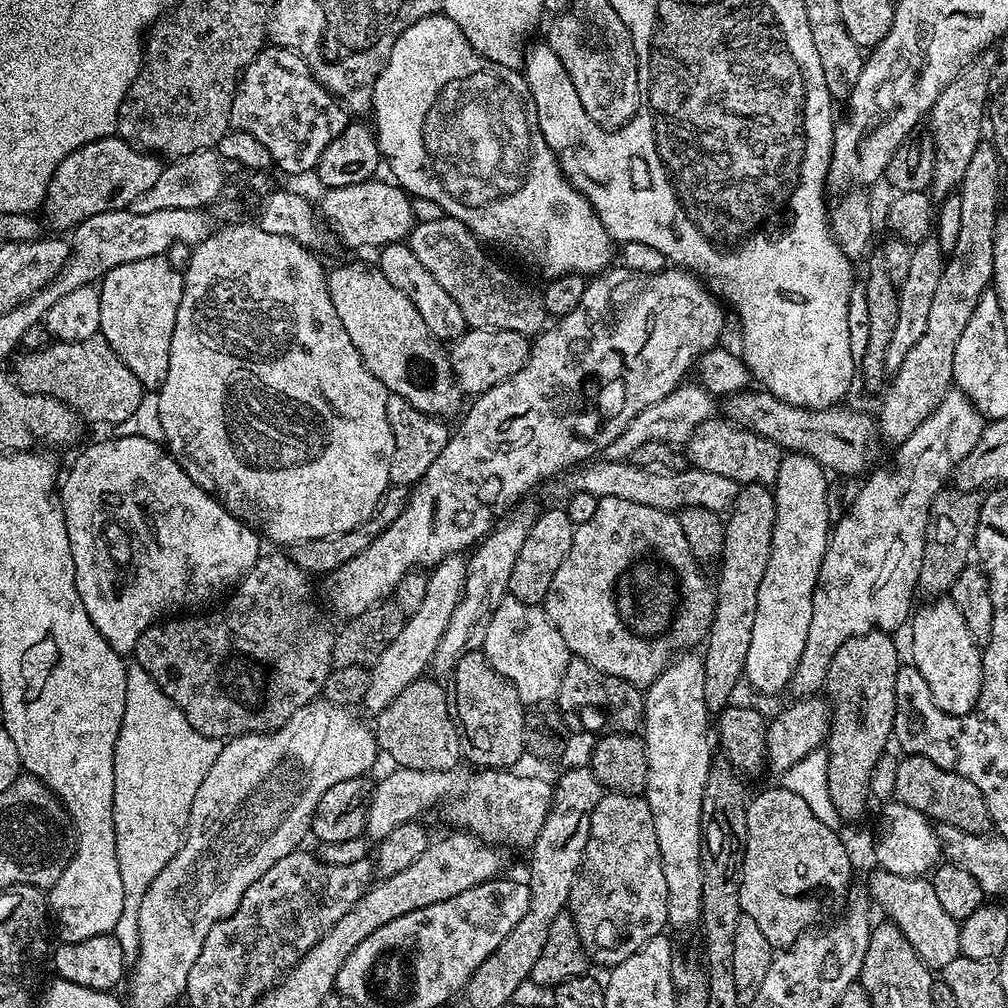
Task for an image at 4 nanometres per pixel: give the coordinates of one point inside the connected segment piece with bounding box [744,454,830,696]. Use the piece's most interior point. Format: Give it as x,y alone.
801,530

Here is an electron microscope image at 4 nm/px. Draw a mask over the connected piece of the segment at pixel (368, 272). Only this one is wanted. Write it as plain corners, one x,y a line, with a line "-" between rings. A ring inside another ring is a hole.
344,264
333,272
331,269
327,278
330,302
334,302
338,318
342,326
346,326
346,334
350,334
350,342
354,342
370,374
374,374
391,395
406,398
410,406
429,416
455,417
461,411
462,393
456,386
449,349
430,334
430,326
422,322
422,314
418,314
414,302
410,302
402,290
390,286
376,266

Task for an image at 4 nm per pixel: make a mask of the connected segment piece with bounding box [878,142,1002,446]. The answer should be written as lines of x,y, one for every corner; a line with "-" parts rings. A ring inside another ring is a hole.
982,142
978,150
970,157
970,163
966,170
966,178
961,182
958,194
962,198
962,223
958,230
958,242
954,250
944,261
944,273
938,278
938,291
930,305
930,315
926,322
926,330
922,338
914,344
910,354
902,362
900,368
895,369
893,378
883,393
884,405
880,408
878,415
878,432
892,443
892,446
899,446
903,440
910,438
926,418
942,402
943,396
953,387
952,375
954,374
954,350
958,347
958,338
962,338
962,330
970,322
970,314
974,314
974,306
978,306
978,300
982,294
989,291
992,275
994,274
994,238
996,237
996,222
1000,208
1000,167
1002,161
996,148
991,142

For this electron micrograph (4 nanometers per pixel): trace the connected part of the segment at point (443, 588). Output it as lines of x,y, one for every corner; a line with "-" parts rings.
458,555
446,558
428,572
426,598
422,598
418,610
405,619
398,638
386,646
382,658
378,658
378,662
371,666
370,690
366,690
363,711
375,714
386,710
386,706
390,706
390,702
394,702
394,698
398,698
398,694
410,686
410,682
421,679
429,671
438,650
438,642
442,642
442,634
446,634
446,626
450,626
450,614
454,614
454,608
458,606
460,595
464,592
467,569
465,557

